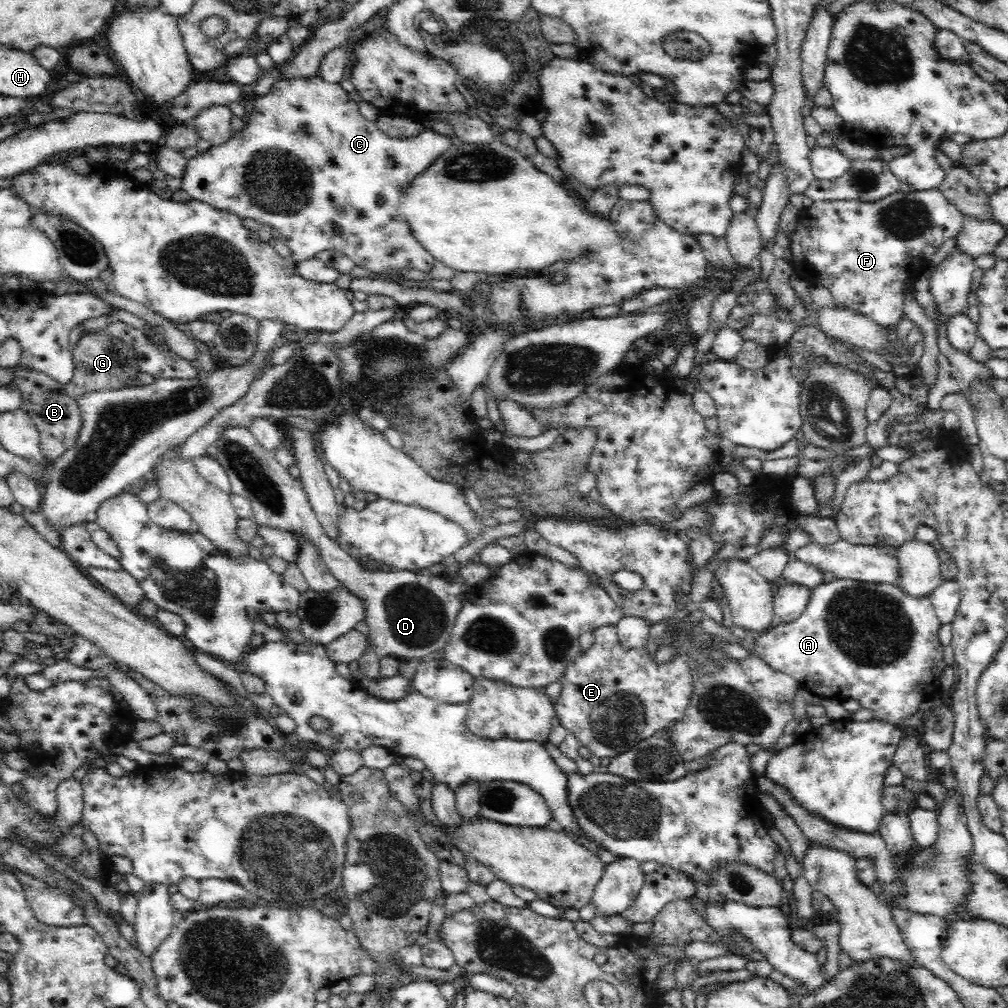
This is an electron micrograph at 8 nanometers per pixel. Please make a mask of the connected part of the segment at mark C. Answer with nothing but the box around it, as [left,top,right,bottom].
[180,77,463,278]

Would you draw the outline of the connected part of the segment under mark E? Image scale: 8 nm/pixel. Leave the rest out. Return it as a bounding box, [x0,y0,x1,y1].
[554,624,694,759]

